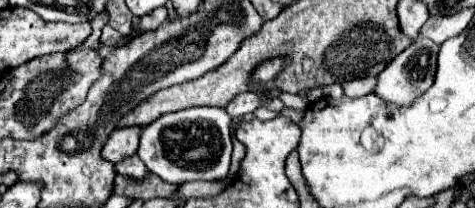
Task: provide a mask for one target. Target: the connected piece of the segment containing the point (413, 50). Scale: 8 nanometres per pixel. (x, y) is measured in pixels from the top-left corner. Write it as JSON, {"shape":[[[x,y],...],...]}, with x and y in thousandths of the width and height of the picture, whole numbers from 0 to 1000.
{"shape":[[[888,173],[876,183],[851,250],[842,250],[796,356],[792,452],[800,471],[808,471],[813,490],[834,490],[838,510],[859,510],[863,490],[872,490],[872,471],[880,471],[880,452],[888,452],[893,433],[901,433],[909,413],[914,356],[918,356],[918,269],[922,269],[922,212],[914,212]]]}

